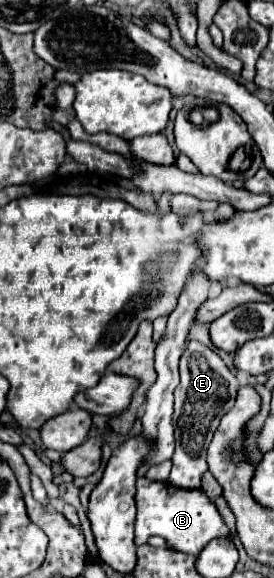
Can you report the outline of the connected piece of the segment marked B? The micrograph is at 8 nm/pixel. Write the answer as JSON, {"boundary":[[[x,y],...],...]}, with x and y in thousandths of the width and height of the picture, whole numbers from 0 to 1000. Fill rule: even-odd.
{"boundary":[[[511,825],[496,836],[496,919],[489,919],[489,939],[526,943],[540,929],[584,926],[613,936],[620,950],[664,950],[679,957],[723,960],[759,936],[788,929],[832,929],[839,915],[803,894],[788,874],[759,863],[759,856],[737,846],[650,846],[620,836],[591,832],[547,832],[533,825]]]}

